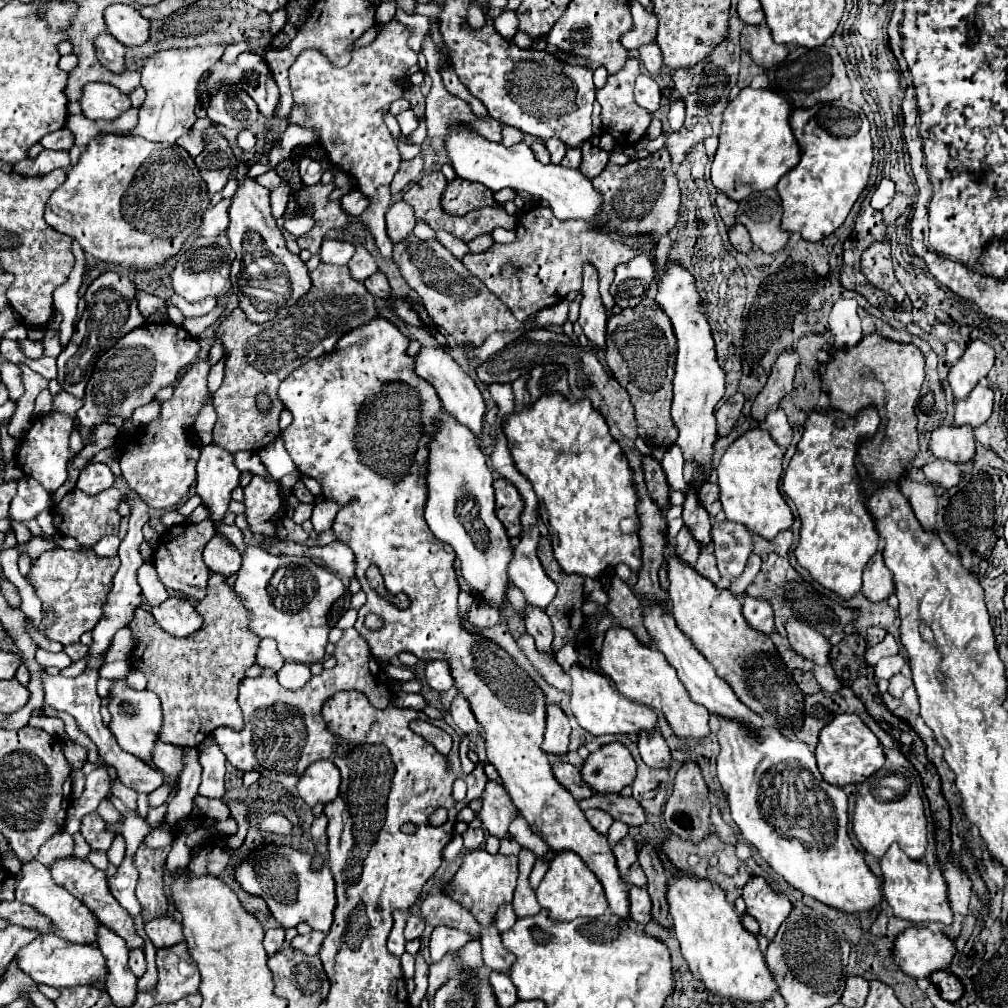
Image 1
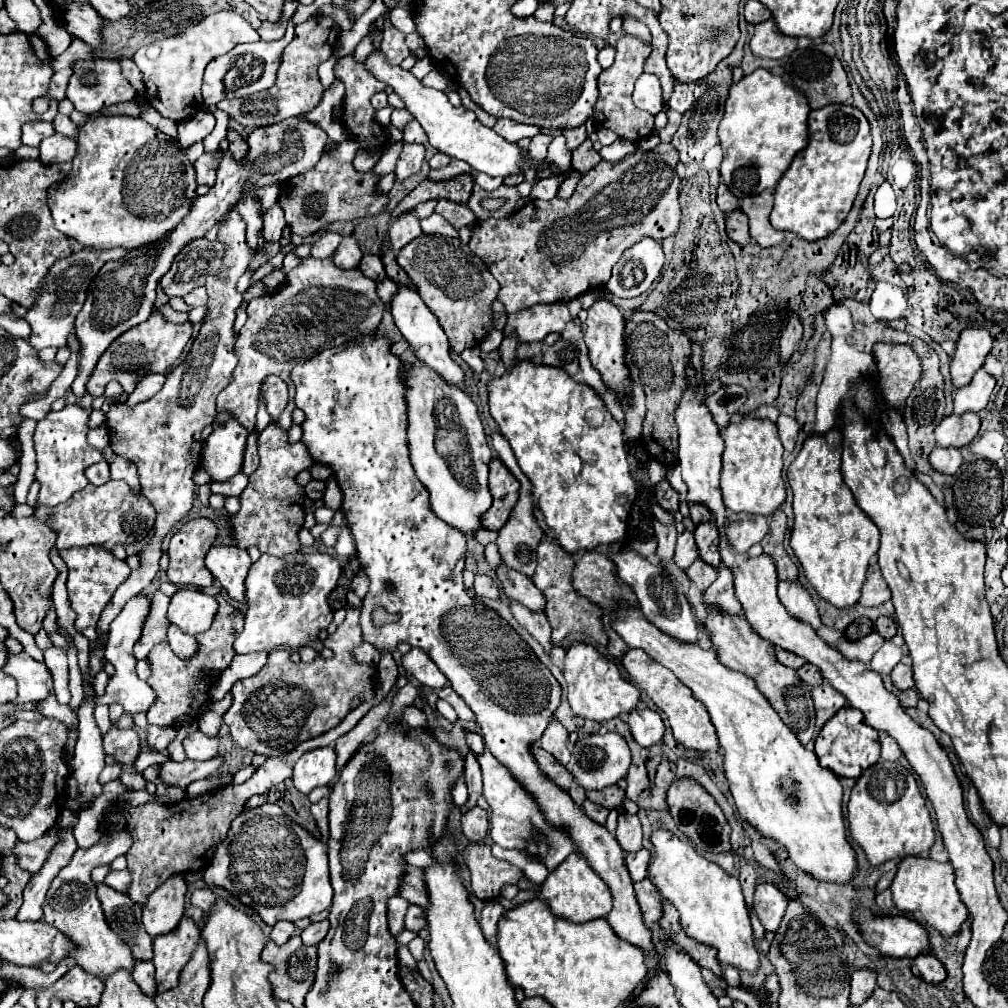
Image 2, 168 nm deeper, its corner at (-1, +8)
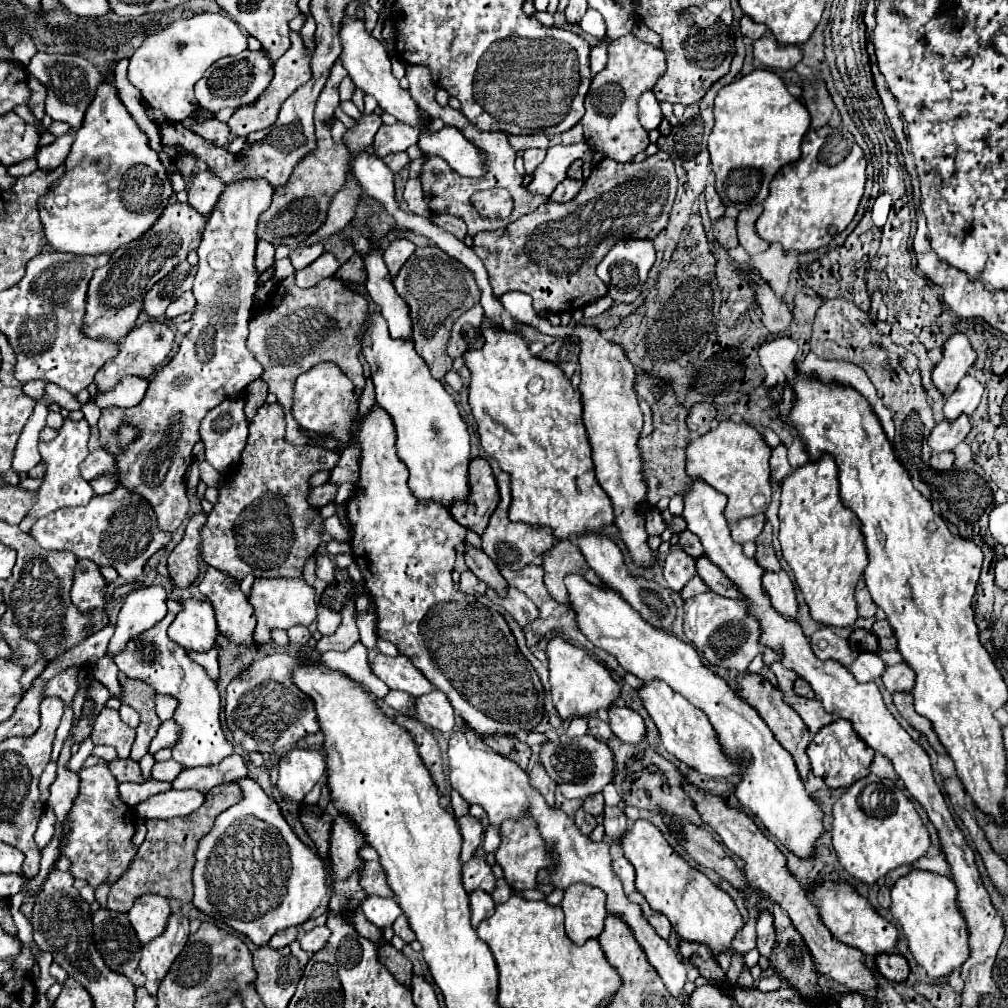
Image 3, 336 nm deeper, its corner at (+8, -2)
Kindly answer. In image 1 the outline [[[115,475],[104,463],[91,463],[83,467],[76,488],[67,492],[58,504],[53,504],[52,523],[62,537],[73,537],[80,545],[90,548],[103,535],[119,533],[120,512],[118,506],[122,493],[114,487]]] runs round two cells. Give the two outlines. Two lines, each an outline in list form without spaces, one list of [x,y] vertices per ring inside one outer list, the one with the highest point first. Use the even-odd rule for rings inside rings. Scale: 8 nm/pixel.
[[[91,463],[83,467],[76,482],[76,488],[86,495],[98,495],[114,487],[115,475],[104,463]]]
[[[116,487],[93,496],[86,495],[78,488],[73,488],[62,497],[58,504],[51,506],[53,526],[62,537],[73,537],[83,547],[90,548],[103,535],[119,533],[121,515],[118,506],[122,498],[122,493]]]

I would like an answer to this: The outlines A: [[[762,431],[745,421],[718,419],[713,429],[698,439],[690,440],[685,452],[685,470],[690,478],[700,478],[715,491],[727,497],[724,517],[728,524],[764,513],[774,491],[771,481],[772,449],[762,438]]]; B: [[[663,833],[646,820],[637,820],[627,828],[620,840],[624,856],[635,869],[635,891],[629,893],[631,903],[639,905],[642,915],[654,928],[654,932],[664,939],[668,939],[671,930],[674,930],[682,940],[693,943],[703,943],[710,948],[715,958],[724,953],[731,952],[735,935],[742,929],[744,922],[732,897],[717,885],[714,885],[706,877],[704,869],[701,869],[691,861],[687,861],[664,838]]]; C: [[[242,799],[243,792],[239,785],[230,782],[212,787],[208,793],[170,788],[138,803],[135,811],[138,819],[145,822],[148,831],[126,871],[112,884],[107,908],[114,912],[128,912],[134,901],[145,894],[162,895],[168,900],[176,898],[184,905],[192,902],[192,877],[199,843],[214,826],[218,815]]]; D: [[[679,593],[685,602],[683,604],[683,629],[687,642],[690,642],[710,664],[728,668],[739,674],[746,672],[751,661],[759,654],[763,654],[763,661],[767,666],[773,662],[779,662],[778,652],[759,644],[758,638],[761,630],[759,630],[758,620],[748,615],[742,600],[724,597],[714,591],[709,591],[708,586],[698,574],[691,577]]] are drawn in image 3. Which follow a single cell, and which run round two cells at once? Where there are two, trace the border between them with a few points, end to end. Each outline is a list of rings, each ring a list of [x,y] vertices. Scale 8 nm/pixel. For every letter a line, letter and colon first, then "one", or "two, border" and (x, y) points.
A: one
B: two, border (635, 890), (641, 894), (652, 908), (658, 910), (669, 921), (673, 929)
C: two, border (205, 793), (204, 801), (192, 812), (166, 818), (147, 818), (144, 821)
D: two, border (708, 590), (696, 594), (684, 601)

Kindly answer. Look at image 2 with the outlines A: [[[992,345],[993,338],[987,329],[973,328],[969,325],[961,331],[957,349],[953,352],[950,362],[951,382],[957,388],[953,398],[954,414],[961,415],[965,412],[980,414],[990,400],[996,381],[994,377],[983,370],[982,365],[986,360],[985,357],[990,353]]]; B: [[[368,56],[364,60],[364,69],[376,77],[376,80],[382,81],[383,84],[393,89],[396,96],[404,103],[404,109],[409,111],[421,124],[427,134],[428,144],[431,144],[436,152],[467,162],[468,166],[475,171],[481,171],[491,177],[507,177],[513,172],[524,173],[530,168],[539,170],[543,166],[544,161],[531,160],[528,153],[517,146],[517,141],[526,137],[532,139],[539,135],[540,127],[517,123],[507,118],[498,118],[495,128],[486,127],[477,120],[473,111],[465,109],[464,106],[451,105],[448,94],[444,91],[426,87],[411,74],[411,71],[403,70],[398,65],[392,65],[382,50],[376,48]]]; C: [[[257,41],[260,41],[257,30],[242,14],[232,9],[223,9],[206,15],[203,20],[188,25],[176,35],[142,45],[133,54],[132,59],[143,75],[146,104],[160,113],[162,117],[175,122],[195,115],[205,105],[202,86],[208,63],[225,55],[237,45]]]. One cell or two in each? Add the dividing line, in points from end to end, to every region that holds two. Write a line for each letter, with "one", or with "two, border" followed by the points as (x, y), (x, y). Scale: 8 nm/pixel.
A: two, border (981, 368), (971, 377), (967, 384), (957, 388)
B: two, border (495, 128), (498, 134), (516, 144)
C: one

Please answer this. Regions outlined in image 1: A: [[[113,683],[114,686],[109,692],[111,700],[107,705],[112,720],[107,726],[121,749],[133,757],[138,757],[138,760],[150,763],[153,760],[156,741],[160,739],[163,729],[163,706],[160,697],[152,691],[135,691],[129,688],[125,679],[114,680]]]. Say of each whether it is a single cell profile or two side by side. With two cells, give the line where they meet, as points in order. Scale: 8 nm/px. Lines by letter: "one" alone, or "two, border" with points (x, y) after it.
A: one

